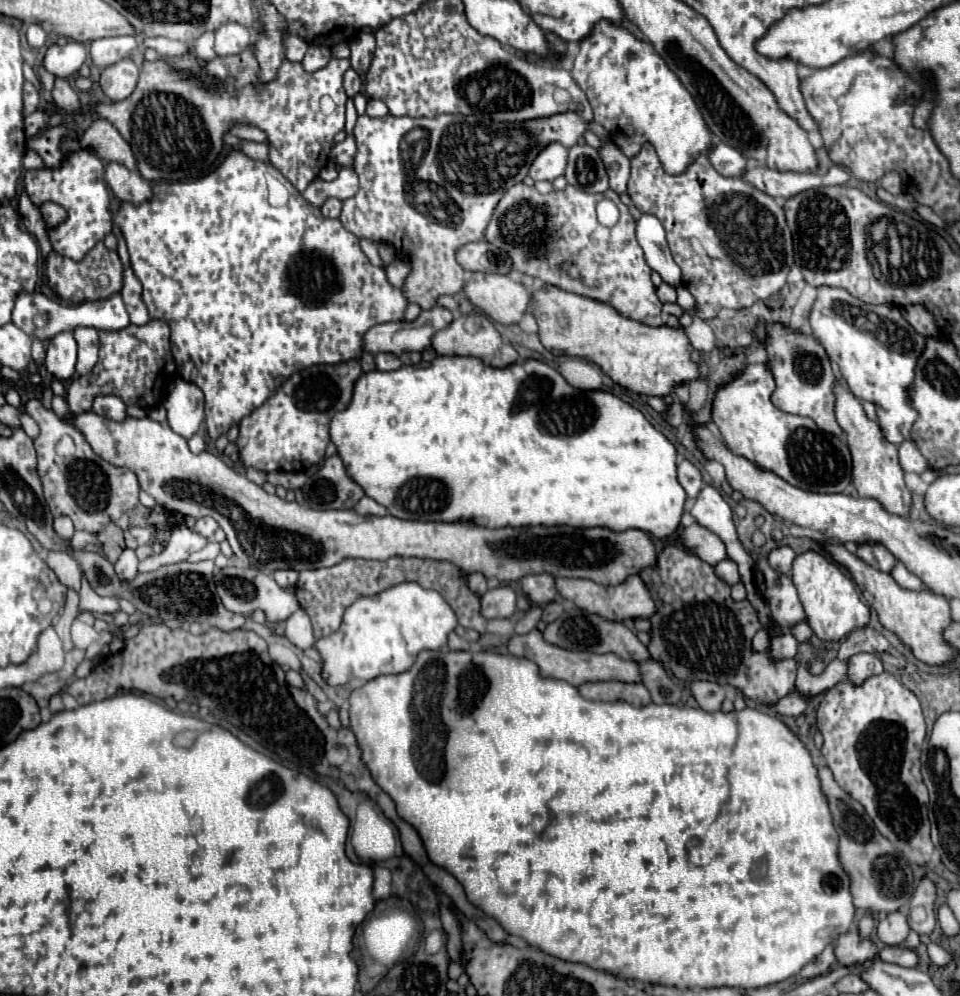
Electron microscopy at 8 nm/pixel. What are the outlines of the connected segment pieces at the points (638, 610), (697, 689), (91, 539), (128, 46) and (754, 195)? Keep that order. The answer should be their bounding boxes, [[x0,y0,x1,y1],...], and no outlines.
[[557,575,653,621],[691,681,725,711],[69,531,97,549],[89,37,137,67],[627,143,795,319]]

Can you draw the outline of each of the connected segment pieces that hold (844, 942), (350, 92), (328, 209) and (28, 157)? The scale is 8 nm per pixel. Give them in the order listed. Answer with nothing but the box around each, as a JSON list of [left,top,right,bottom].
[[835,929,877,965],[343,67,361,99],[321,197,341,219],[23,151,43,171]]

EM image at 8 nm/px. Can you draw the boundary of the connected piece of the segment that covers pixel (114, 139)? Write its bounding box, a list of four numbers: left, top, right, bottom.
[81,119,137,171]

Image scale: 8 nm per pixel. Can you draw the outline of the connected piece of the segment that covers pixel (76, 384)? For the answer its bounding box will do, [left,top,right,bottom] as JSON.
[67,321,177,413]

